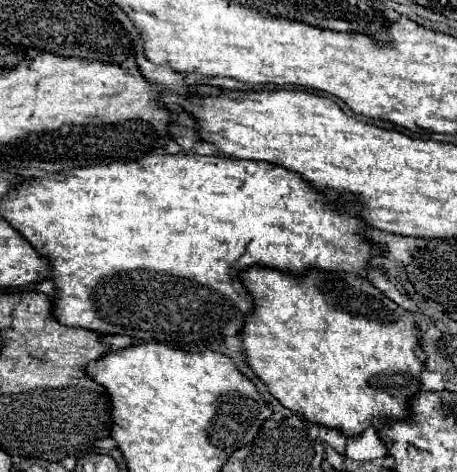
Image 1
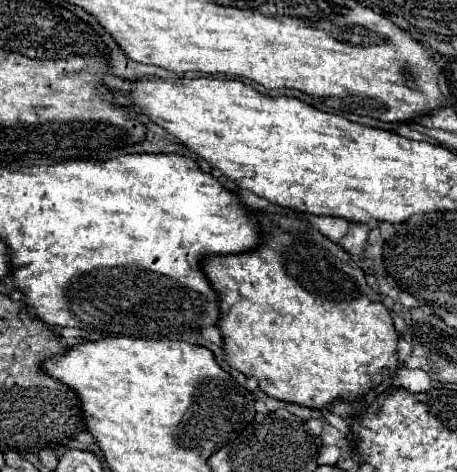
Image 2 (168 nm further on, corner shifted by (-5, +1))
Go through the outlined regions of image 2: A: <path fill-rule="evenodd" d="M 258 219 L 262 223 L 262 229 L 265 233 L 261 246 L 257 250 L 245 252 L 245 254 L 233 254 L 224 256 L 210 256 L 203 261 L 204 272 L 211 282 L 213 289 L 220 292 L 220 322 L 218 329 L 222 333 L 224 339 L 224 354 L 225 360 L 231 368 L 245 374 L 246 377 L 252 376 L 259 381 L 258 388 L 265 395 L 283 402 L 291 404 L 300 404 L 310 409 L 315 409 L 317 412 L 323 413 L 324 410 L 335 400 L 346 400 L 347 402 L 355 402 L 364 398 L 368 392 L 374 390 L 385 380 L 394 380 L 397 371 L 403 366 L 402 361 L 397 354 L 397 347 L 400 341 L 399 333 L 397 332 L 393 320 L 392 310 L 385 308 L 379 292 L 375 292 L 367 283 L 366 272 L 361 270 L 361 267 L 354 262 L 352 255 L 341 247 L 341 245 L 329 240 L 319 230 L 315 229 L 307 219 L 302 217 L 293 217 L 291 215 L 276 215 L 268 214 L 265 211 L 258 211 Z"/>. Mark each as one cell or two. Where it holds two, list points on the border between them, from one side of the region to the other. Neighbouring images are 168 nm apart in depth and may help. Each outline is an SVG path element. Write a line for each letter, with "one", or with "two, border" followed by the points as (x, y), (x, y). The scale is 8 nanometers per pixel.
A: one

